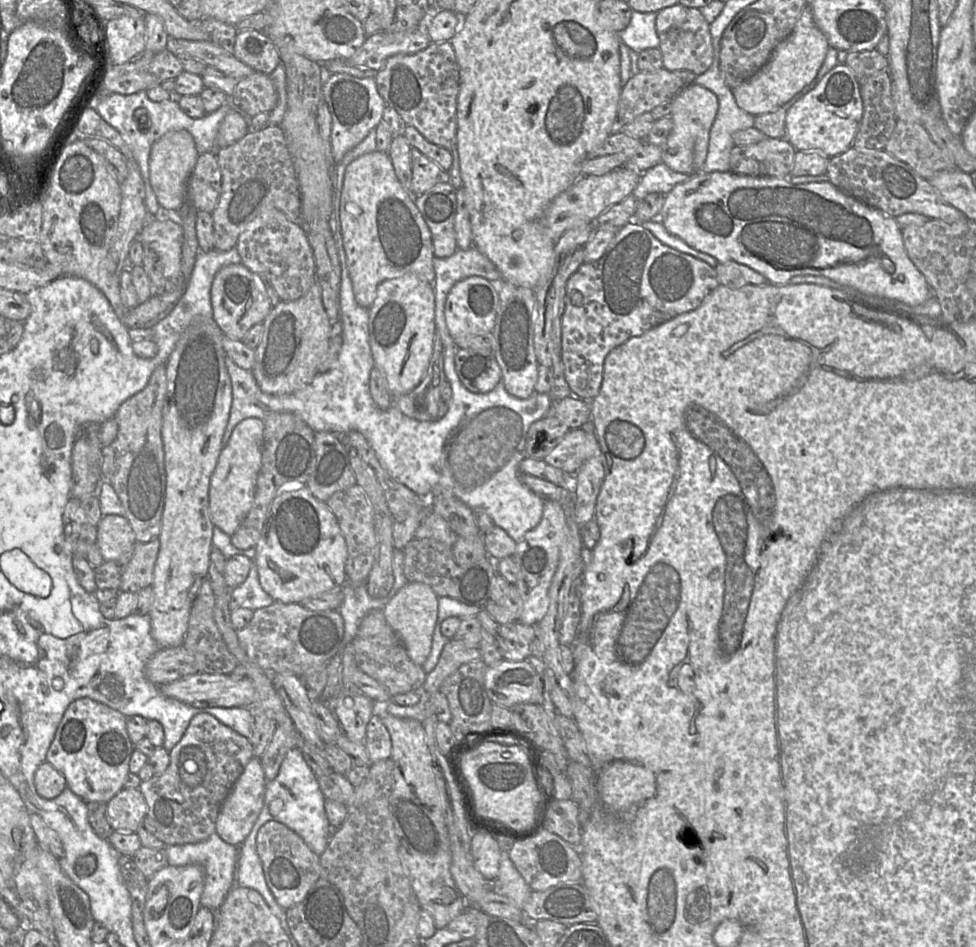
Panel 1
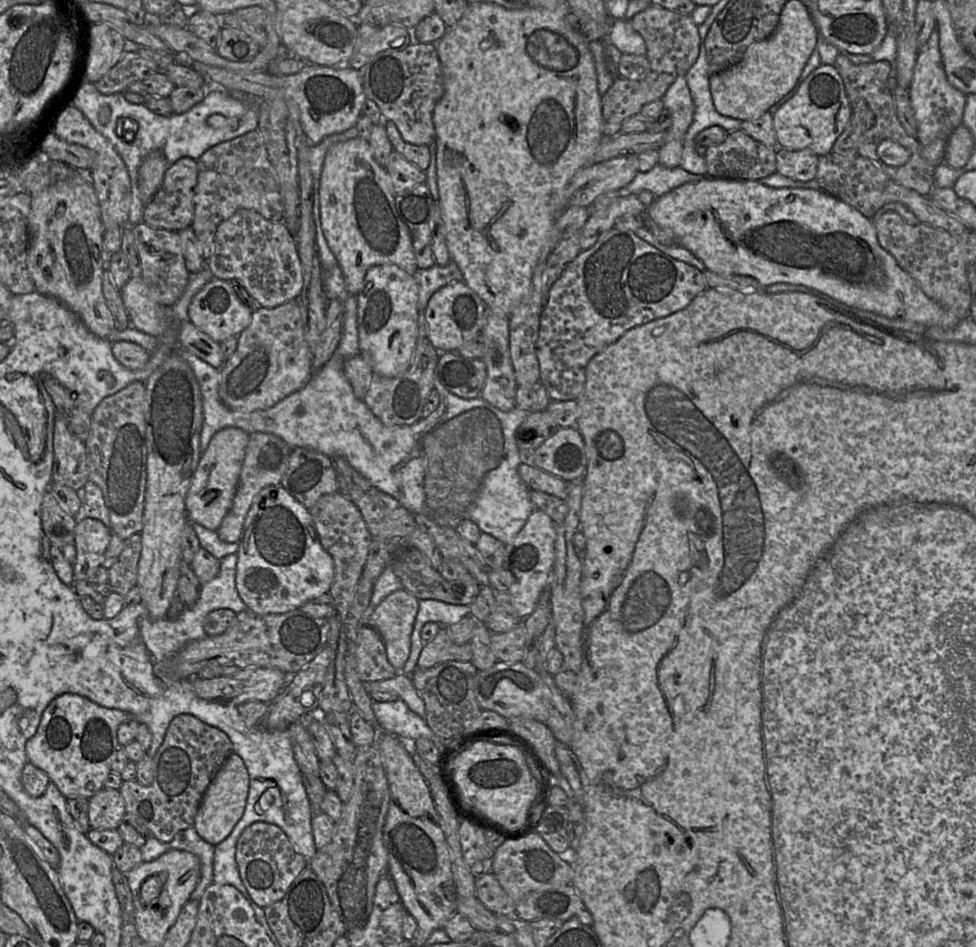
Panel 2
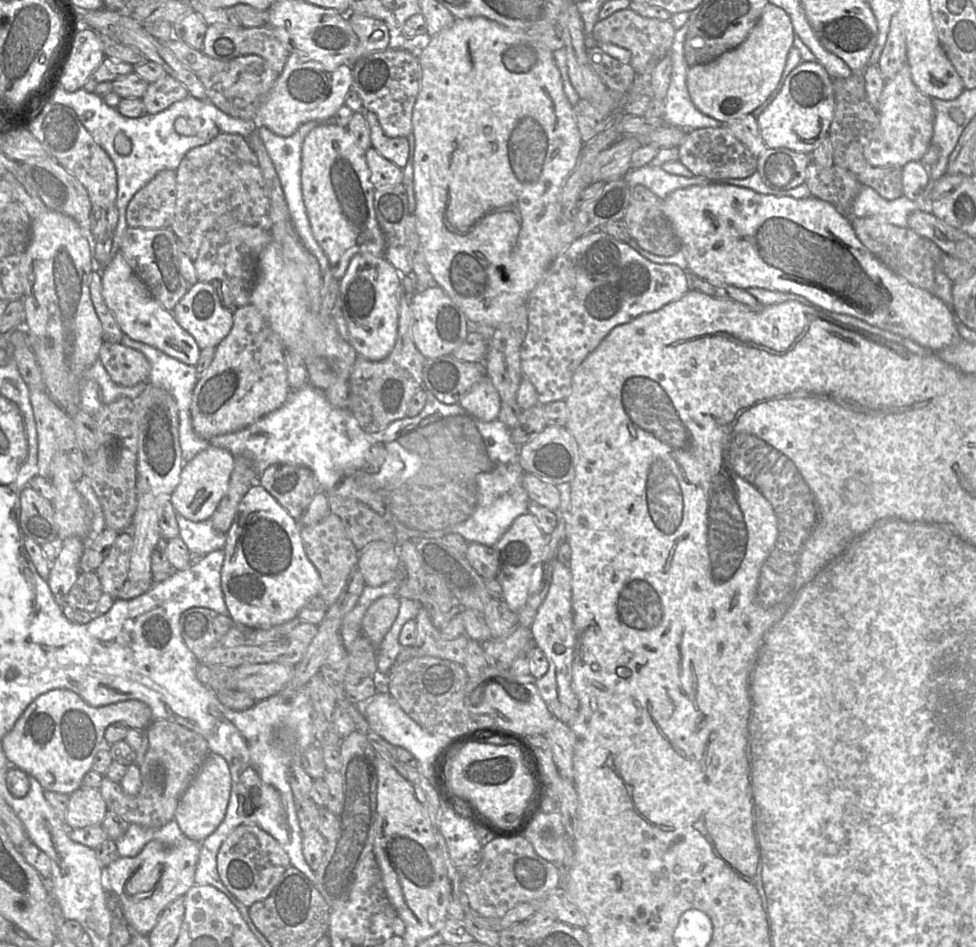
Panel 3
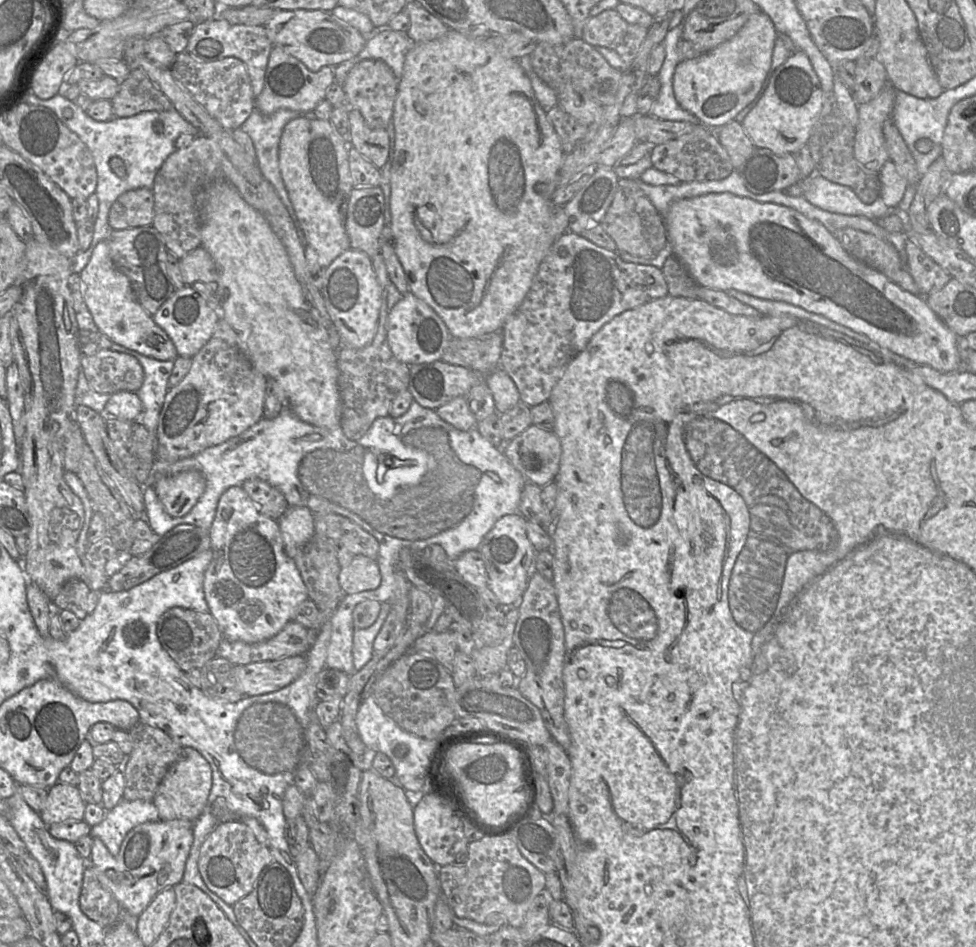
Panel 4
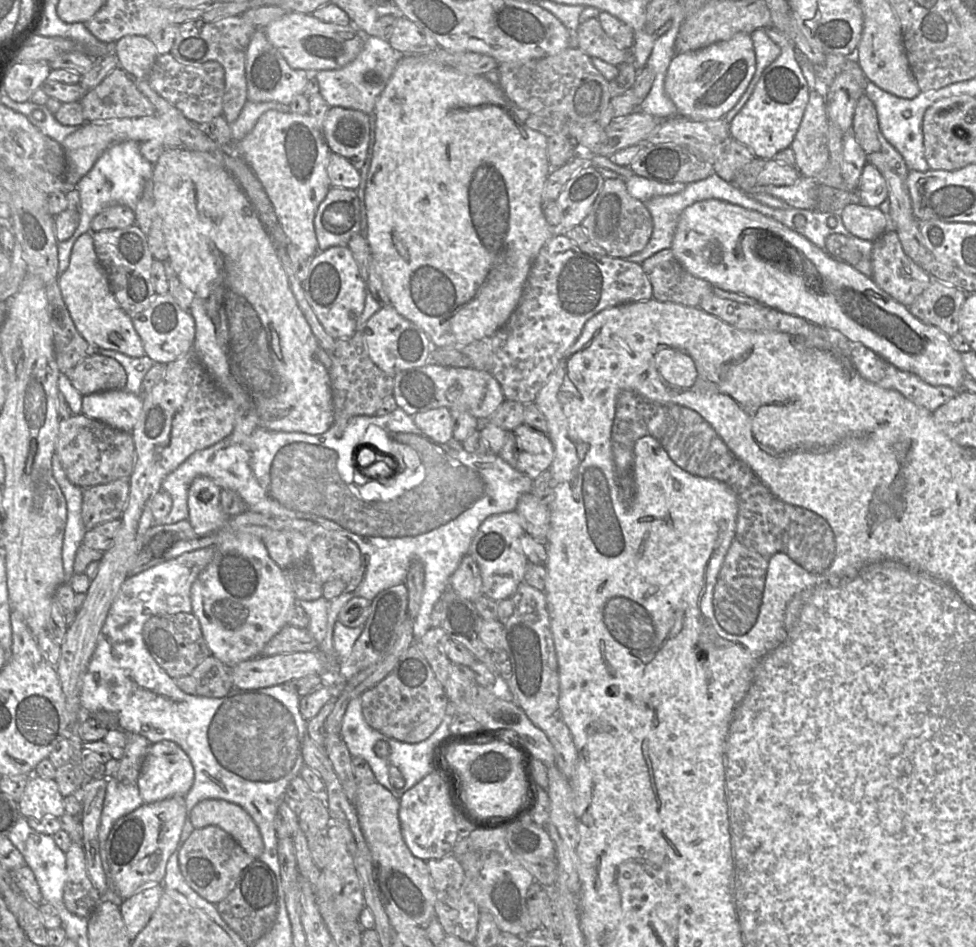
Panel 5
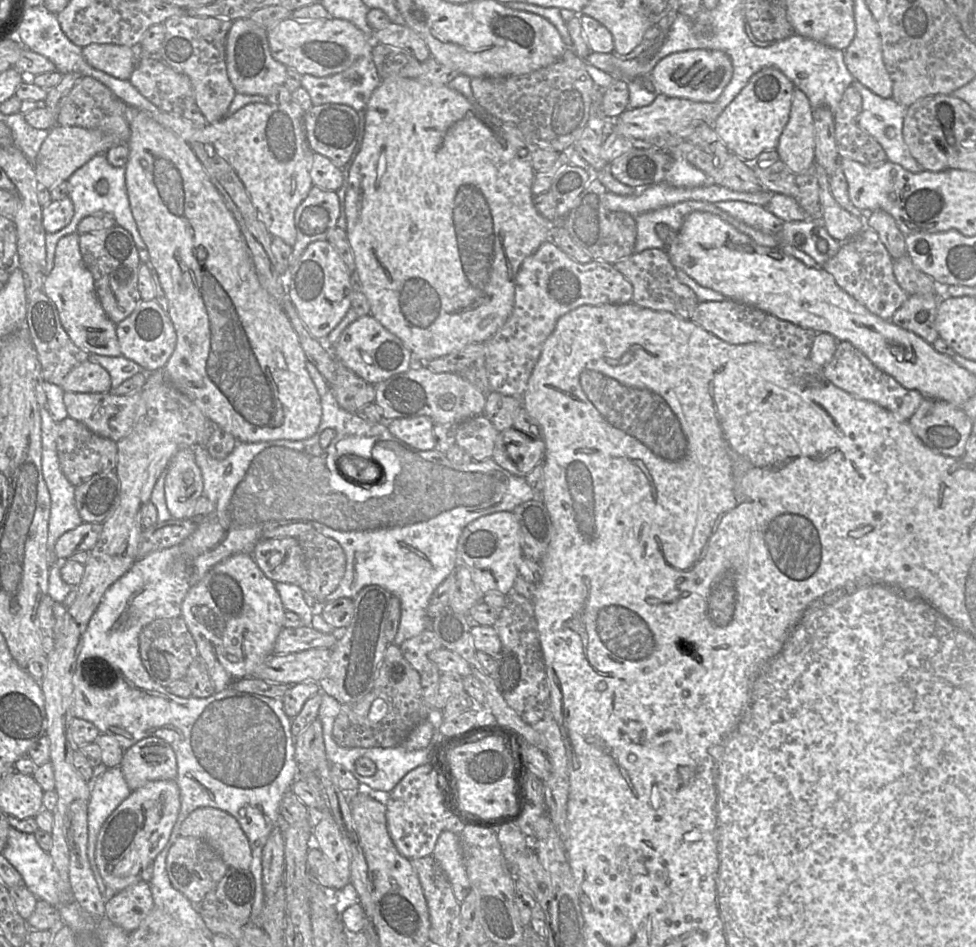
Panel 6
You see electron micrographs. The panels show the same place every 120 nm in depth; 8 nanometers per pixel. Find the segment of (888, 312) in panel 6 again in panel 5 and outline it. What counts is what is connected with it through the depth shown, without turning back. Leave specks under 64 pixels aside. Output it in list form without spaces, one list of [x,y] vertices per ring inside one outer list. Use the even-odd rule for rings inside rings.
[[[888,230],[873,242],[870,277],[896,301],[909,306],[933,282],[931,276],[903,251],[897,232]]]

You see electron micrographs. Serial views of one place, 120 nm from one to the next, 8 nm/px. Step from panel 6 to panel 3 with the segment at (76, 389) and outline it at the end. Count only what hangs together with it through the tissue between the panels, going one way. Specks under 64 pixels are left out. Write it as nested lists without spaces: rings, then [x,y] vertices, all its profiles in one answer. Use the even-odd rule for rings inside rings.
[[[103,343],[97,360],[116,384],[125,387],[147,381],[150,373],[146,357],[121,343]]]

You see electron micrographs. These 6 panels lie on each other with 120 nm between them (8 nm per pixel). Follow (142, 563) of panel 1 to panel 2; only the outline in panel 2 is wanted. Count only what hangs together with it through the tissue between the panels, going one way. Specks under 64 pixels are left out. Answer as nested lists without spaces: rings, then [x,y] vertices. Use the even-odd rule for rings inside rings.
[[[133,534],[124,540],[124,547],[117,561],[108,568],[112,592],[126,595],[137,585],[138,562],[142,550],[141,535]]]

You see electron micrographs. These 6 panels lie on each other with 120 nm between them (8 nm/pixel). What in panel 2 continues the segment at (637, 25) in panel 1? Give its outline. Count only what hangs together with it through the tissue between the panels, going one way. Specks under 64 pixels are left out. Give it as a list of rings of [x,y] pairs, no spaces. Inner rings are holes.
[[[626,18],[613,22],[606,42],[622,54],[645,55],[646,44]]]

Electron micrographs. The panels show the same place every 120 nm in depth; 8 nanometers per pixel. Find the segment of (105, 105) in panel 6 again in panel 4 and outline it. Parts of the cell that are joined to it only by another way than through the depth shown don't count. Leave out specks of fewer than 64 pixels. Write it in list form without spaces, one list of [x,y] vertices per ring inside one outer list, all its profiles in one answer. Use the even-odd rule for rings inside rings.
[[[143,68],[131,69],[110,102],[115,118],[172,108],[169,99],[153,84]]]

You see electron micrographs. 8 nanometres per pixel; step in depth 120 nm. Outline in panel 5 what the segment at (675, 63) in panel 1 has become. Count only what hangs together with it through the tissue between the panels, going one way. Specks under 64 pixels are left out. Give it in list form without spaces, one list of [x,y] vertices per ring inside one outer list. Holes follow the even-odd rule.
[[[597,17],[580,22],[578,48],[591,58],[600,58],[615,66],[621,65],[628,55],[627,50],[616,46],[605,33]]]

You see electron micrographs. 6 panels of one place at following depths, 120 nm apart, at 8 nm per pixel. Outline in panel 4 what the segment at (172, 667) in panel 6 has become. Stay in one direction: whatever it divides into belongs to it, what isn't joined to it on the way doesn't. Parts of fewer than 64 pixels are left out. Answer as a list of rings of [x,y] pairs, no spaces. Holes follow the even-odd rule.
[[[173,607],[164,612],[158,621],[157,634],[160,646],[187,673],[202,668],[216,657],[223,634],[218,622],[210,612],[203,613],[181,607]]]

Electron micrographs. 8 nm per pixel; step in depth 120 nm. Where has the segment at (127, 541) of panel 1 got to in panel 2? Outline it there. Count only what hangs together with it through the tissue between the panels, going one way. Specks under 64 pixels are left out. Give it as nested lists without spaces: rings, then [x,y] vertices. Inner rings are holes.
[[[86,518],[77,522],[74,529],[73,583],[82,581],[92,569],[103,565],[113,534],[109,526],[97,519]]]

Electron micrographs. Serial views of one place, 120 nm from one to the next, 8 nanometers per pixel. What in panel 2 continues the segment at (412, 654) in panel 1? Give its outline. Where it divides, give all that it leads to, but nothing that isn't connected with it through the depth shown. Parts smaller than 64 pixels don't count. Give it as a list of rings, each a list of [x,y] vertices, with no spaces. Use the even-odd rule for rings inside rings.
[[[401,588],[384,598],[366,621],[381,636],[387,659],[398,671],[403,669],[410,654],[418,606],[419,599]]]

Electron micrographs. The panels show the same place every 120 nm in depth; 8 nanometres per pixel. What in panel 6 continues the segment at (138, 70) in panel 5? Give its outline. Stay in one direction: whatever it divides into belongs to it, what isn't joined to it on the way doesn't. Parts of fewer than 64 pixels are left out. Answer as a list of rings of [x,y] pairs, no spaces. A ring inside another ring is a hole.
[[[93,44],[82,48],[82,55],[92,68],[120,80],[129,80],[138,63],[137,49],[114,44]]]

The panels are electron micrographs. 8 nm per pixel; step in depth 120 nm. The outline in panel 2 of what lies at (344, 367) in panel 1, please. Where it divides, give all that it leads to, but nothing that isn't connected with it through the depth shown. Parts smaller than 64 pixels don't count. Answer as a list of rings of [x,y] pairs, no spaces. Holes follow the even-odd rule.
[[[313,178],[313,220],[316,227],[316,236],[318,239],[318,257],[322,266],[322,280],[323,286],[326,293],[326,296],[329,299],[336,299],[343,303],[344,305],[344,318],[343,318],[343,325],[342,325],[342,332],[339,341],[339,345],[337,350],[334,352],[333,356],[330,360],[320,369],[314,371],[310,380],[299,390],[293,392],[285,399],[281,400],[277,404],[269,407],[267,409],[262,410],[255,410],[250,412],[243,412],[238,410],[232,410],[226,405],[222,403],[218,395],[218,380],[217,379],[210,379],[208,377],[207,372],[204,370],[196,370],[196,373],[200,372],[199,376],[199,385],[201,387],[201,393],[203,398],[203,426],[200,435],[200,448],[204,451],[210,440],[214,437],[216,433],[219,431],[226,429],[226,428],[240,428],[244,430],[249,435],[255,432],[265,432],[274,434],[280,438],[282,438],[287,444],[289,444],[293,448],[297,447],[308,447],[314,450],[317,450],[332,459],[336,457],[343,457],[347,460],[349,465],[359,472],[370,484],[376,487],[378,490],[382,491],[383,493],[390,495],[395,500],[399,502],[401,506],[405,509],[410,511],[414,516],[425,516],[428,519],[432,520],[438,526],[446,526],[455,528],[463,519],[468,519],[473,521],[482,533],[490,534],[496,539],[503,542],[505,545],[511,543],[516,535],[521,531],[525,523],[527,522],[530,514],[535,509],[531,498],[530,498],[530,489],[527,487],[525,482],[519,475],[519,466],[523,463],[525,455],[522,454],[520,449],[516,443],[516,431],[519,426],[523,423],[523,421],[528,416],[529,412],[519,409],[512,409],[510,411],[502,411],[497,409],[496,407],[492,406],[490,403],[482,399],[481,397],[476,397],[473,399],[464,399],[460,398],[449,391],[447,391],[442,385],[437,384],[436,389],[439,393],[439,404],[437,408],[428,416],[422,417],[417,422],[410,424],[410,425],[385,425],[383,424],[368,408],[368,406],[359,398],[356,397],[354,393],[354,389],[350,382],[348,381],[347,377],[344,373],[344,363],[347,359],[354,357],[361,353],[361,349],[359,346],[359,335],[358,335],[358,323],[357,323],[357,300],[355,296],[351,296],[345,286],[344,278],[342,271],[338,265],[338,262],[330,250],[322,229],[320,225],[320,210],[319,210],[319,203],[318,203],[318,196],[314,193],[314,178]],[[453,262],[443,266],[433,265],[424,270],[418,270],[414,275],[416,276],[419,288],[419,313],[424,313],[430,297],[436,291],[452,282],[462,281],[462,273]]]

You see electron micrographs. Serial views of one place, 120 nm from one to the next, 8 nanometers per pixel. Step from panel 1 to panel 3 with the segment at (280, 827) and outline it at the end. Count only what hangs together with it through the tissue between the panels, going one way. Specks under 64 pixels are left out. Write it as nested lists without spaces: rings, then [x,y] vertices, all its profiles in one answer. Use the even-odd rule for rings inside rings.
[[[250,824],[235,828],[223,841],[217,854],[217,871],[221,882],[247,907],[267,898],[289,866],[289,856],[280,844],[267,832]]]

